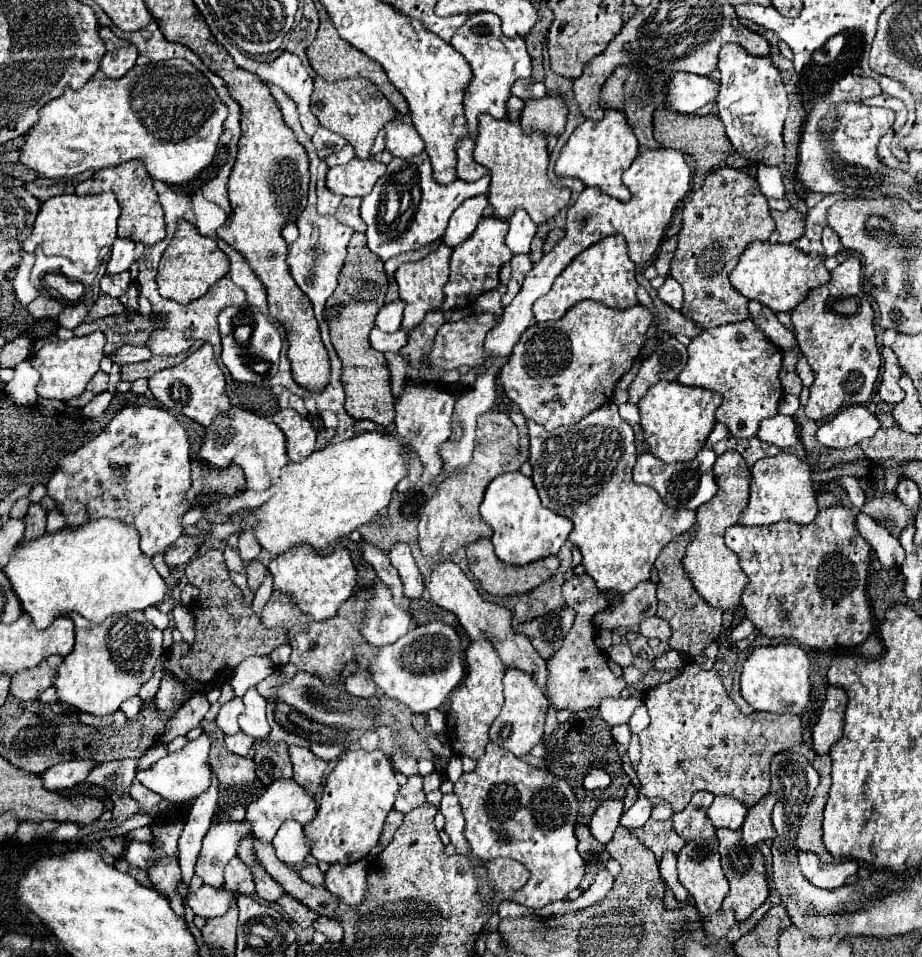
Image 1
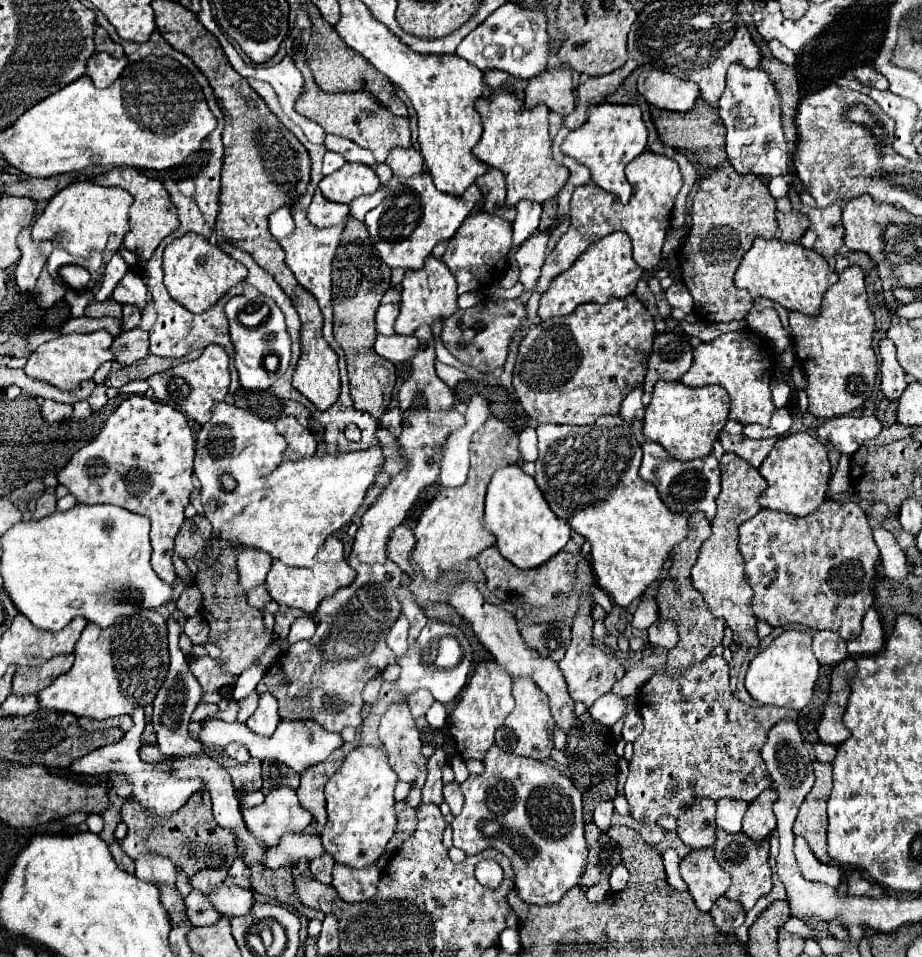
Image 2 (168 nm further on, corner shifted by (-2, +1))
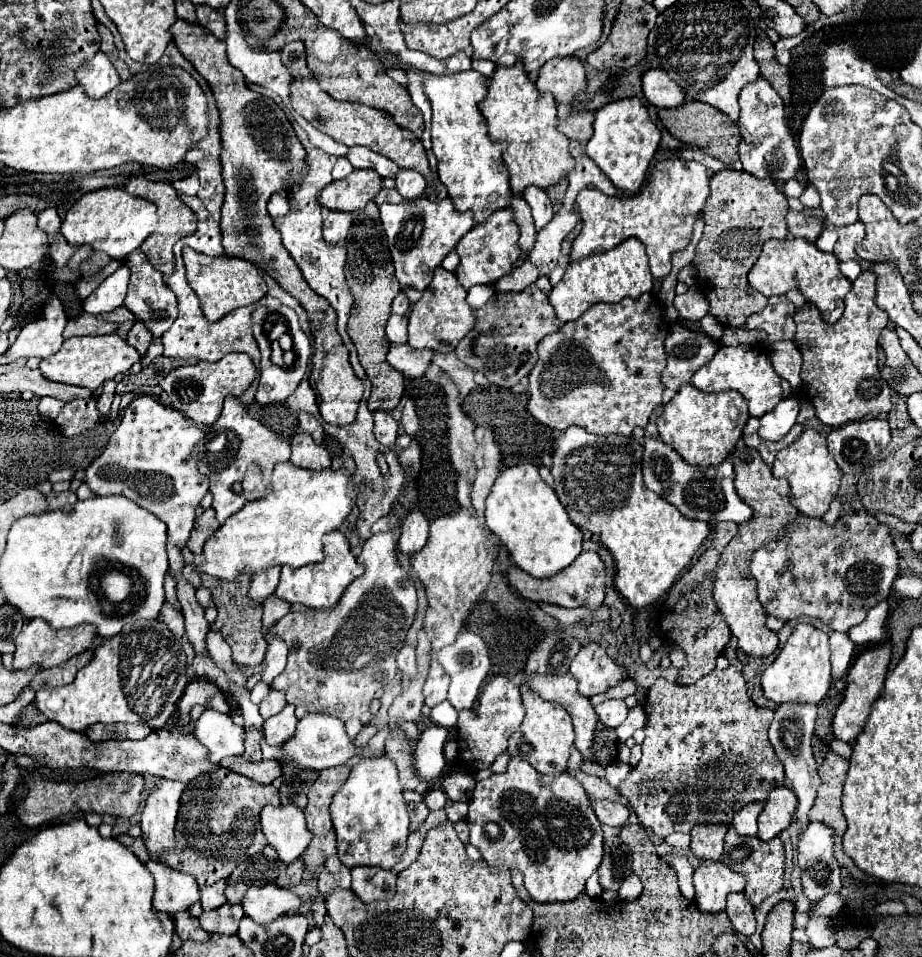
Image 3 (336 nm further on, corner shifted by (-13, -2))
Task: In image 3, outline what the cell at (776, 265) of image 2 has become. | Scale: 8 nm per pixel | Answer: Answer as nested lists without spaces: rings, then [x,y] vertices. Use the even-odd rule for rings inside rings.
[[[785,238],[785,240],[767,240],[759,260],[749,272],[749,284],[761,294],[783,296],[789,290],[797,288],[805,300],[819,308],[827,324],[835,324],[843,314],[843,298],[851,290],[851,282],[839,272],[839,262],[833,254],[821,252],[815,244],[809,244],[803,238]]]

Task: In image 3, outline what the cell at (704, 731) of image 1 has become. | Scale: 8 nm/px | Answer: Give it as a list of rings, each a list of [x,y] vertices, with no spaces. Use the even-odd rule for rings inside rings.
[[[735,666],[725,670],[713,670],[699,678],[693,686],[679,686],[665,678],[657,678],[647,690],[645,700],[647,726],[643,742],[643,758],[629,772],[623,782],[621,796],[629,800],[641,826],[649,828],[655,836],[665,838],[673,832],[691,832],[695,824],[723,822],[731,824],[735,812],[749,802],[765,802],[773,788],[783,786],[783,764],[777,760],[773,746],[769,744],[767,730],[773,718],[773,710],[759,708],[751,702],[745,680]]]

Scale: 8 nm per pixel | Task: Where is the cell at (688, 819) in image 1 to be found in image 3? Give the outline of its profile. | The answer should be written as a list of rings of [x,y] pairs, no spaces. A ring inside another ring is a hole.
[[[699,824],[691,830],[691,850],[699,860],[719,860],[727,824]]]

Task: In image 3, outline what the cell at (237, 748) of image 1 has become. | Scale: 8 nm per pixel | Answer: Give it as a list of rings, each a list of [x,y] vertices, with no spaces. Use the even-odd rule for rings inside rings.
[[[247,732],[247,734],[245,734],[245,754],[243,754],[245,760],[249,760],[249,762],[259,762],[259,760],[263,760],[263,758],[261,758],[259,740],[261,740],[261,734],[257,734],[257,732]]]

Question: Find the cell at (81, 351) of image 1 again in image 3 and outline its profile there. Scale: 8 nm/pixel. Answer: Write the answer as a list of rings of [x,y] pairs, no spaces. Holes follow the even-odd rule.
[[[107,334],[107,336],[77,336],[71,340],[65,340],[61,350],[45,360],[41,360],[39,370],[45,378],[53,382],[65,382],[73,386],[83,386],[89,390],[97,390],[105,380],[115,378],[117,374],[125,374],[135,362],[139,362],[139,352],[129,346],[119,334]]]

